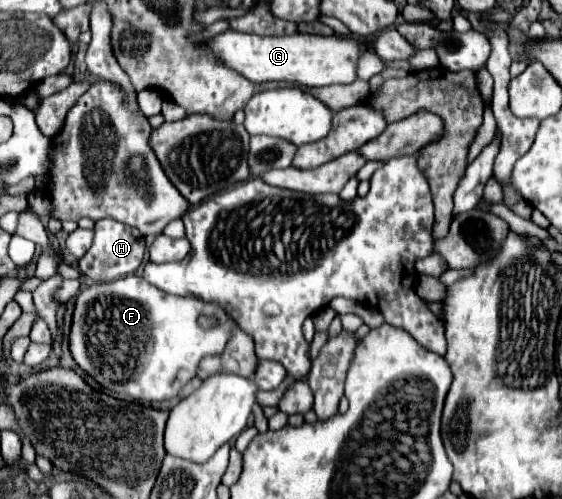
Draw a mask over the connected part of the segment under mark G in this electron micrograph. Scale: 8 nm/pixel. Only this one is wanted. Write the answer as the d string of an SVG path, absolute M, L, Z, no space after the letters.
M226 30L208 42L210 52L228 68L244 76L254 84L262 82L290 82L302 86L330 86L330 84L352 84L356 80L356 60L362 46L354 38L342 36L258 36L236 30Z

